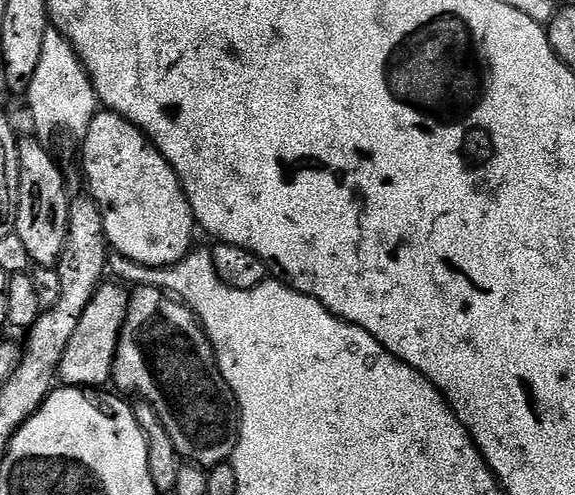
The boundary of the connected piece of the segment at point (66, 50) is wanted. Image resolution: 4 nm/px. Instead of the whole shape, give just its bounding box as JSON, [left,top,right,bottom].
[28,28,99,140]

